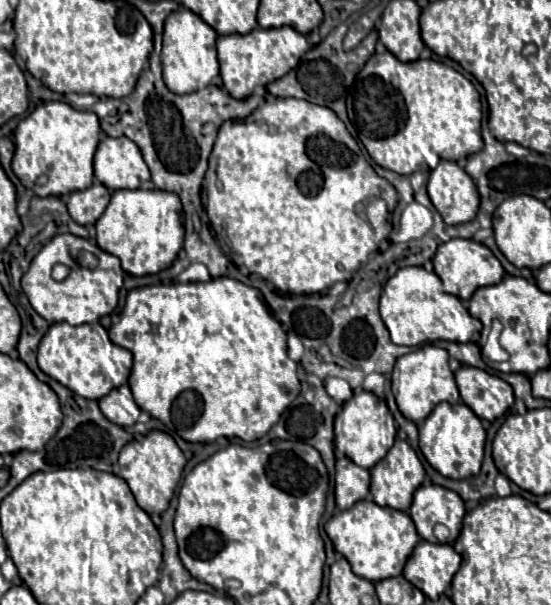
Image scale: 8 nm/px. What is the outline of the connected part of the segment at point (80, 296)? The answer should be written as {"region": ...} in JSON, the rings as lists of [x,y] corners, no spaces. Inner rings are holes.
{"region":[[[62,233],[62,235],[52,237],[52,241],[46,243],[40,249],[40,253],[32,259],[30,269],[22,277],[22,289],[28,295],[28,301],[34,307],[34,311],[42,315],[48,323],[66,321],[70,325],[82,325],[82,323],[96,323],[100,317],[114,311],[114,307],[118,305],[118,291],[122,287],[122,277],[124,277],[124,271],[120,267],[118,257],[104,253],[90,239],[82,239],[72,233]],[[80,251],[90,251],[92,255],[96,255],[98,267],[94,269],[82,267],[78,263]],[[56,263],[70,267],[70,275],[62,283],[56,283],[50,277],[50,271]]]}

